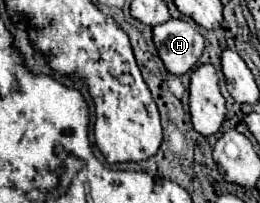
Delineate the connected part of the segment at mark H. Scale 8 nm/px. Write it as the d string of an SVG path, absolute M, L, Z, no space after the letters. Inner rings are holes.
M169 20L153 28L153 42L167 72L185 74L203 54L203 36L187 20Z

